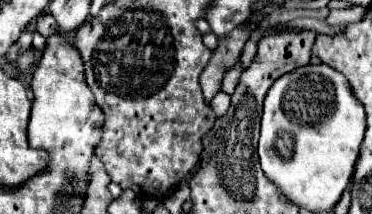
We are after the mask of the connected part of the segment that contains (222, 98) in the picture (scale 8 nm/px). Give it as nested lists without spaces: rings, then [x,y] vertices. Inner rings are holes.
[[[219,89],[217,93],[215,93],[215,97],[211,99],[211,103],[209,103],[209,107],[213,109],[213,113],[217,115],[217,117],[221,117],[221,115],[225,115],[225,111],[229,109],[229,95],[223,91],[223,89]]]

